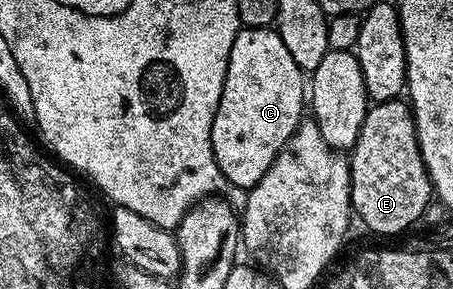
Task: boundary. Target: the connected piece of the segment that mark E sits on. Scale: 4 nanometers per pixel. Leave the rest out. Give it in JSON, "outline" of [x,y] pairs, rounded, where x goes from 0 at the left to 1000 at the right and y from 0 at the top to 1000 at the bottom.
{"outline":[[[879,336],[854,349],[852,356],[823,356],[812,391],[806,394],[801,433],[792,446],[792,474],[784,488],[784,502],[775,512],[775,533],[768,540],[770,595],[775,599],[775,696],[779,699],[779,730],[826,799],[832,813],[876,813],[883,799],[894,799],[903,782],[918,775],[929,744],[940,740],[949,727],[947,699],[958,699],[960,678],[956,644],[947,623],[943,585],[934,571],[934,543],[925,516],[925,488],[921,484],[921,450],[916,446],[916,419],[912,415],[912,374],[903,367],[892,339]]]}

